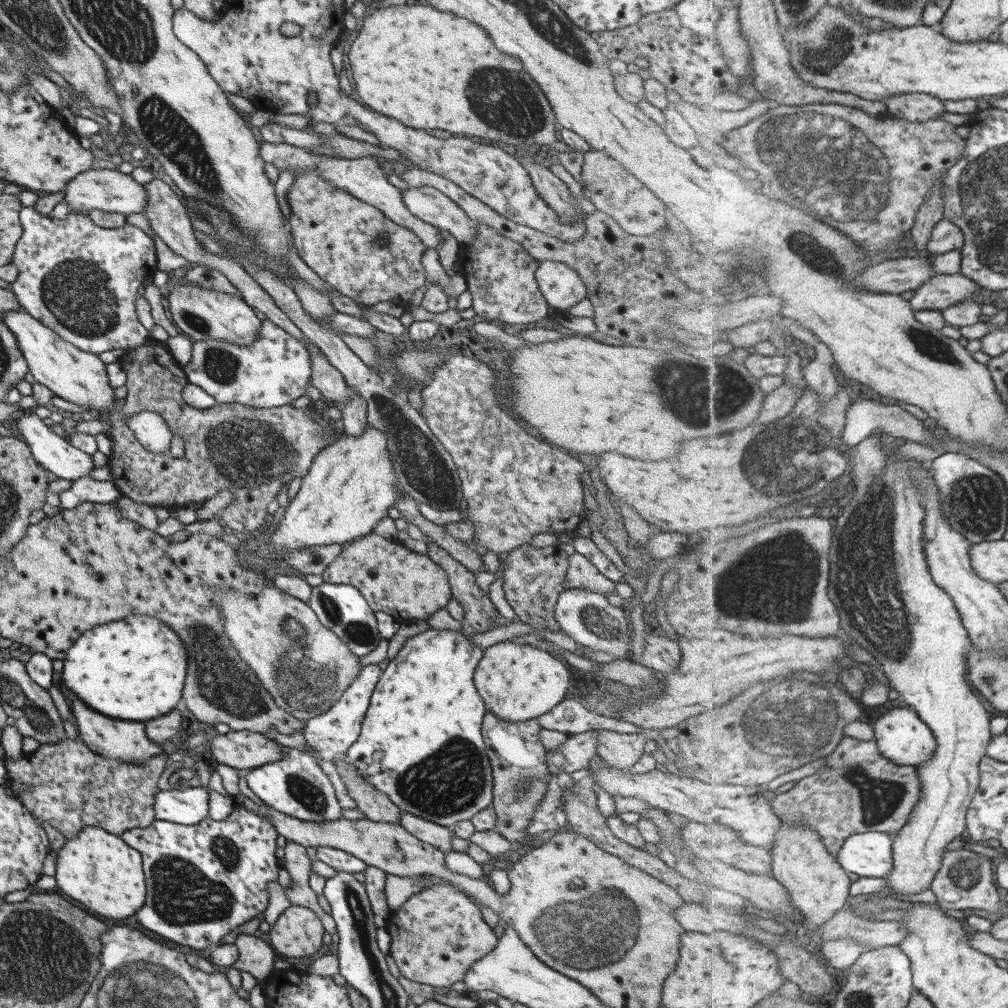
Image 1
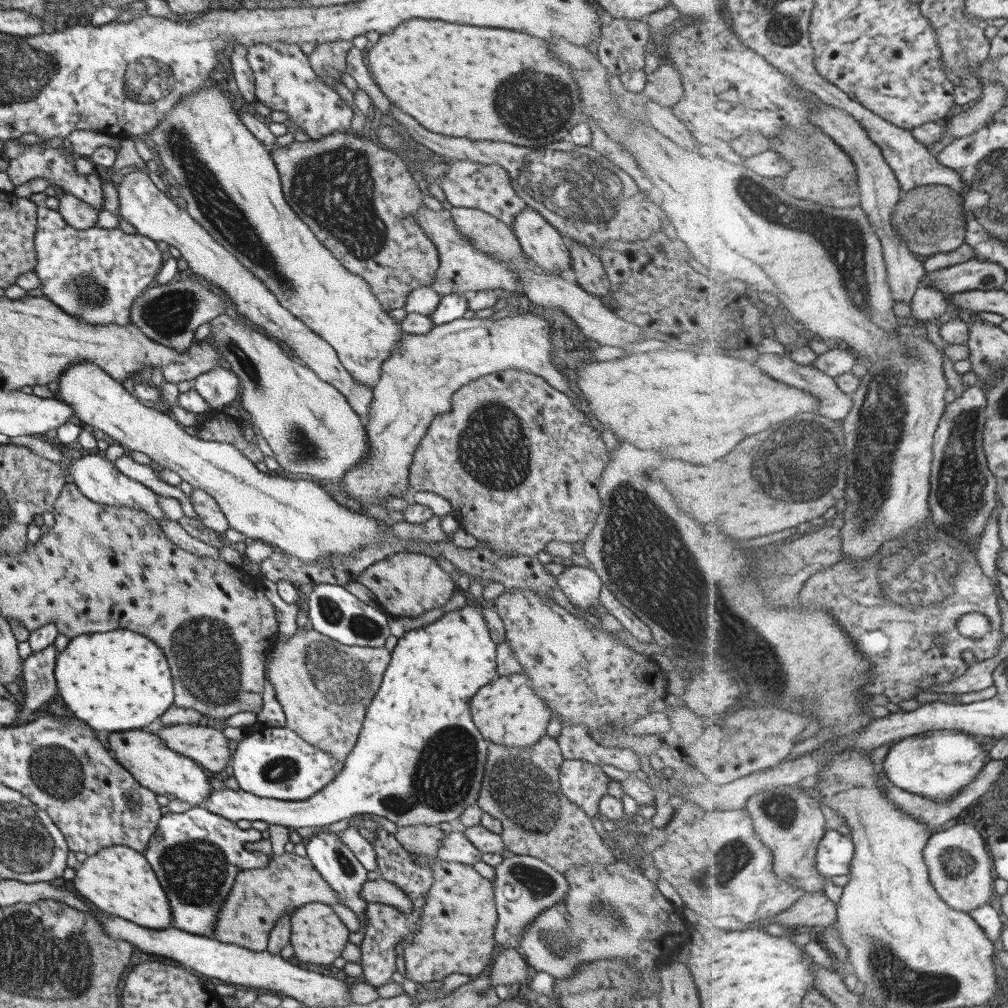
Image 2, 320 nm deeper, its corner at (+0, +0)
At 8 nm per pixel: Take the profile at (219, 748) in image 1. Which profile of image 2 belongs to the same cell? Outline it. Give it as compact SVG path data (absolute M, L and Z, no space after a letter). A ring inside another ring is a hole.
M173 724L173 726L163 726L155 730L155 736L158 736L162 743L173 752L186 756L196 762L203 769L210 772L223 772L227 762L229 762L229 748L227 739L221 733L221 730L213 728L212 725L200 724Z

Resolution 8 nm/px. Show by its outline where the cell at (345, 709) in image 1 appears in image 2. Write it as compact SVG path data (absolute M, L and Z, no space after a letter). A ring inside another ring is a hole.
M262 725L258 730L249 730L237 743L231 768L239 789L261 798L296 801L309 798L329 784L341 770L341 764L307 744L290 728Z

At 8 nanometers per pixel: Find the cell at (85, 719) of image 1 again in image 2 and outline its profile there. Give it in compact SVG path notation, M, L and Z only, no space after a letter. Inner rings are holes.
M141 730L133 732L115 732L107 736L107 750L143 788L156 795L168 797L168 800L181 800L191 807L199 807L212 791L209 777L203 773L203 768L196 762L169 750L162 740L154 734L147 734Z

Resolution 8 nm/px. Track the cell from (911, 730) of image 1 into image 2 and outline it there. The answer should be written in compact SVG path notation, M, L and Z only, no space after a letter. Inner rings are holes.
M941 729L897 741L889 748L882 769L885 776L903 790L935 802L948 802L974 782L990 760L990 753L977 742L975 735L957 729Z

